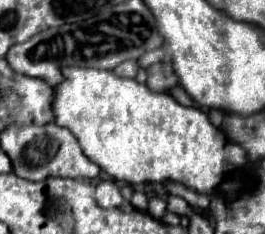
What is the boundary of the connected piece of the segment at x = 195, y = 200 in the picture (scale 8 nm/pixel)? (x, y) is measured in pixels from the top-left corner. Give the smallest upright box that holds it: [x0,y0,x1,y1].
[164,183,210,211]

